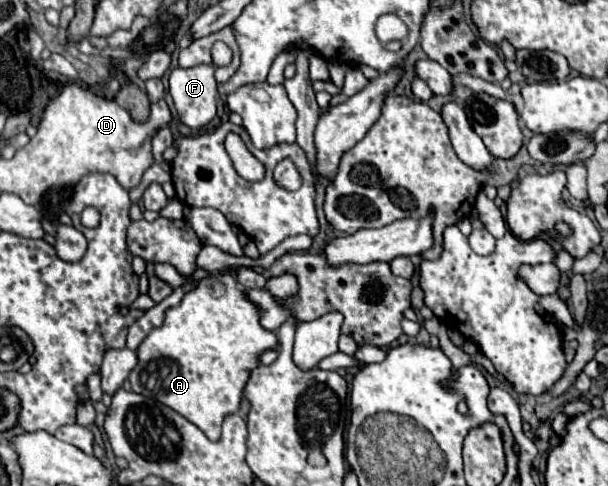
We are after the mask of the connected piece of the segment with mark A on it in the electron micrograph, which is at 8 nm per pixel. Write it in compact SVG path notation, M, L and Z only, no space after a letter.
M219 272L219 274L215 274L215 276L209 276L207 280L201 280L201 284L199 284L193 292L187 292L187 294L185 294L183 302L181 302L177 308L169 308L169 310L165 312L163 324L161 324L159 328L153 328L153 330L147 334L147 338L143 340L143 344L139 346L139 350L137 350L139 362L137 362L137 366L131 370L129 382L131 382L131 386L133 386L133 392L143 394L143 396L151 396L151 398L155 398L157 402L161 402L161 404L173 408L173 410L179 412L183 418L187 418L189 422L193 422L209 440L215 442L215 440L221 438L221 424L223 424L223 420L225 420L229 414L235 414L235 412L239 410L241 400L243 400L245 384L247 384L247 380L249 380L251 370L255 370L255 368L259 366L261 354L267 352L267 350L277 350L277 348L279 348L279 340L277 340L275 332L271 332L271 330L267 330L267 328L263 328L263 326L259 324L259 308L247 298L245 288L241 288L239 282L237 282L237 278L233 278L229 272Z

